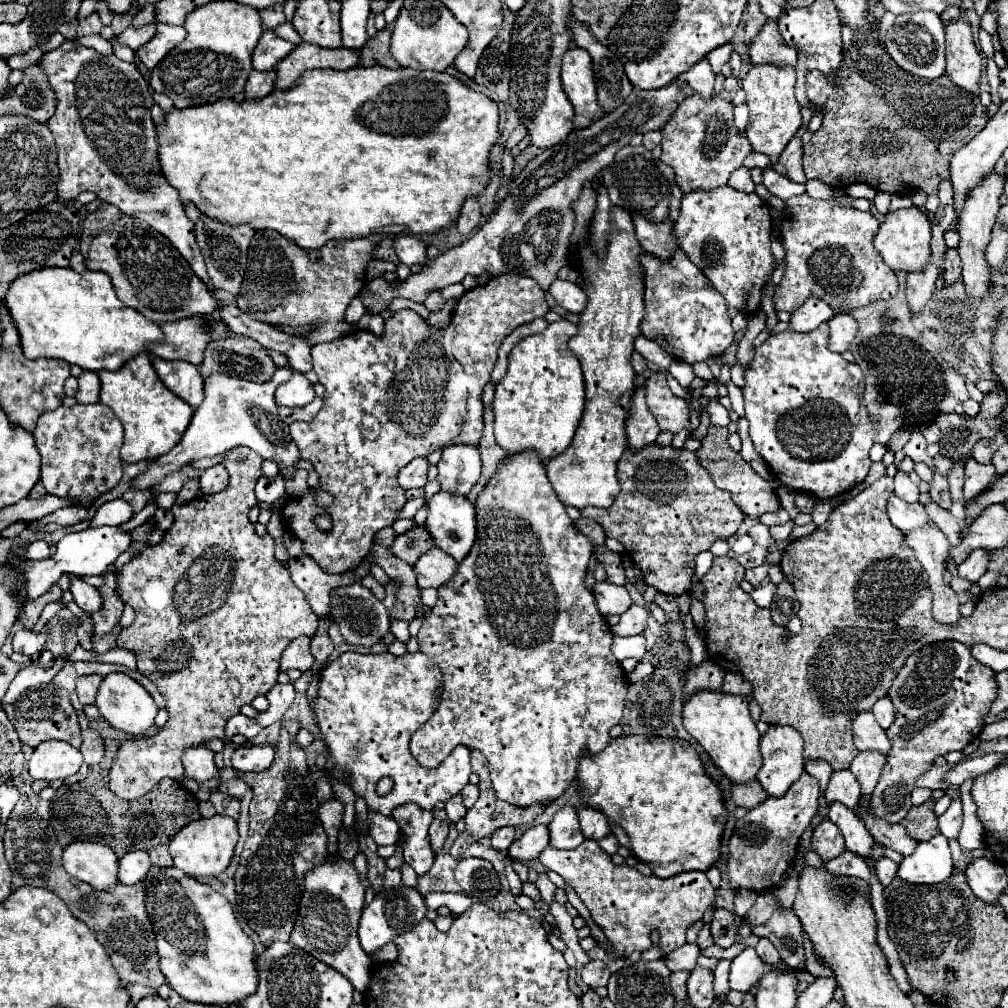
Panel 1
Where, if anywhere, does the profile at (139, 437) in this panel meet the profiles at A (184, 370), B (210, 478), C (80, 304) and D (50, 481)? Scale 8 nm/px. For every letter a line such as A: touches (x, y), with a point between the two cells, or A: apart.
A: touches (167, 387)
B: apart
C: touches (124, 364)
D: touches (121, 424)

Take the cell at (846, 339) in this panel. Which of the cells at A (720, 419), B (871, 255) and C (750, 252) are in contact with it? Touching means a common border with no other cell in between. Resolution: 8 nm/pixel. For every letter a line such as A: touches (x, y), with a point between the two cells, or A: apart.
A: apart
B: touches (842, 312)
C: apart

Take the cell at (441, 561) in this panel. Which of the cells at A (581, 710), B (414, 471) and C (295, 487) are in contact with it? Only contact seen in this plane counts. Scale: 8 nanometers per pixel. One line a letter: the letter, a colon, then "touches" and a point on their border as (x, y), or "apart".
A: touches (451, 577)
B: apart
C: apart

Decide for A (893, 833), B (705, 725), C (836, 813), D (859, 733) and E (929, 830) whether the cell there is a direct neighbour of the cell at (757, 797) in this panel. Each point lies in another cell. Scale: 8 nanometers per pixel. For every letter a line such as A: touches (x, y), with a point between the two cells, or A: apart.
A: apart
B: touches (744, 783)
C: apart
D: apart
E: apart

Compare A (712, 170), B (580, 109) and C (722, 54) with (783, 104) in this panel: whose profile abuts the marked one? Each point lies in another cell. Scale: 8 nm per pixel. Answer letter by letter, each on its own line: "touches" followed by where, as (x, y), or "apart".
A: touches (749, 141)
B: apart
C: apart

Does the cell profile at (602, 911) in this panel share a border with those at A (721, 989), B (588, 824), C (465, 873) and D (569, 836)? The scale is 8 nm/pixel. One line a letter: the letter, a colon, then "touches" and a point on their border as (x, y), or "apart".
A: apart
B: touches (591, 839)
C: apart
D: touches (566, 849)

